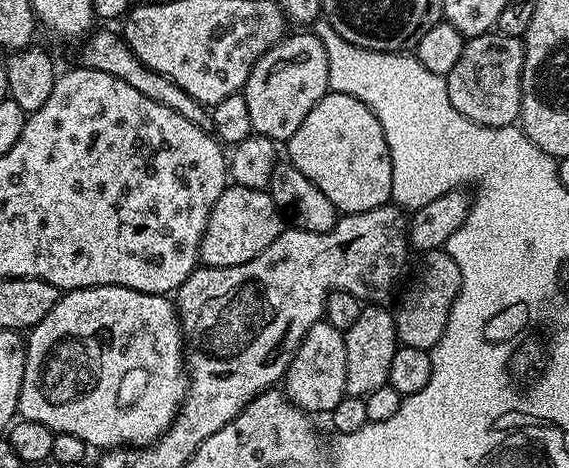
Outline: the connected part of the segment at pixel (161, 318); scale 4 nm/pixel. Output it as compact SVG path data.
M99 286L98 288L75 288L66 291L57 299L57 304L51 306L51 314L43 318L32 328L27 336L27 351L25 353L25 369L23 370L23 386L19 390L17 410L20 419L31 422L43 422L54 434L66 432L75 434L90 449L108 450L126 446L148 446L157 441L167 429L173 425L173 419L181 410L187 391L187 369L181 338L181 325L177 319L174 301L168 295L156 296L130 288L119 286Z

